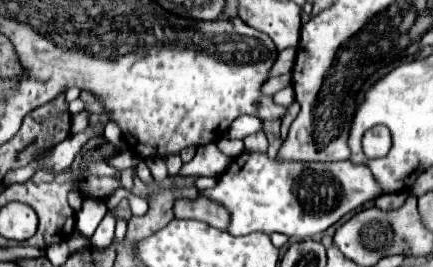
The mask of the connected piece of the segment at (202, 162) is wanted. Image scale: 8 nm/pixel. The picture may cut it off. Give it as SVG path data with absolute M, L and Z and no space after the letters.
M199 146L197 154L191 162L183 164L181 172L183 176L219 176L227 166L229 166L231 158L223 156L217 146Z

